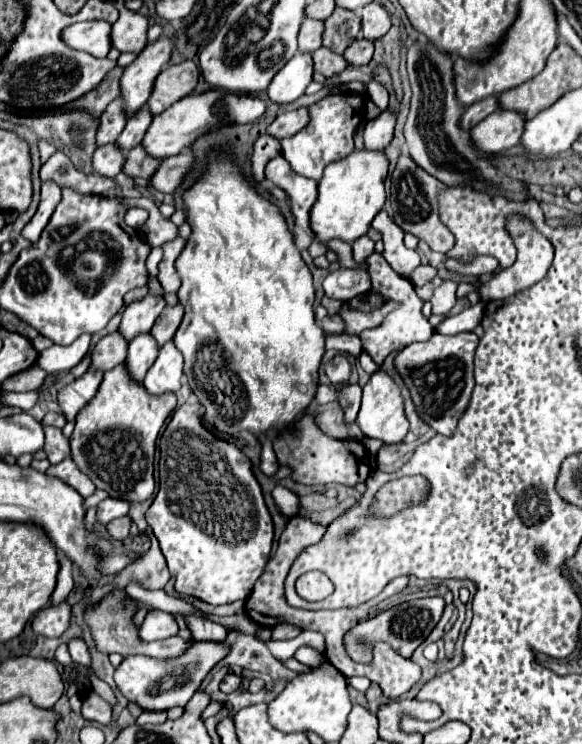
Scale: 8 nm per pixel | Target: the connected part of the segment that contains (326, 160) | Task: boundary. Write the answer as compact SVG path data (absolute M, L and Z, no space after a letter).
M333 94L309 106L309 124L291 136L287 142L281 142L281 152L291 164L291 168L307 178L319 182L323 170L353 152L353 134L365 114L365 100L359 94Z

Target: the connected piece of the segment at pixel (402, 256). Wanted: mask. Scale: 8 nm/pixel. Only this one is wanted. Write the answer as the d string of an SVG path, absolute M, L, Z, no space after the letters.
M381 210L375 220L373 220L373 228L379 230L383 234L383 242L385 242L385 250L383 250L383 258L391 264L391 268L395 268L395 272L399 272L401 276L411 276L411 272L421 264L421 258L415 250L405 248L403 244L403 236L405 232L393 224L393 220L387 216L385 210Z

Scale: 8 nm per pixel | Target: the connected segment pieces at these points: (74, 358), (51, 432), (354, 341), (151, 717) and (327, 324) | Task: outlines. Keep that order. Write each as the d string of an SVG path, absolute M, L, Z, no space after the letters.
M81 334L73 344L69 346L57 346L53 344L51 348L43 350L37 358L37 366L41 366L47 374L61 372L61 370L71 370L71 366L79 364L81 358L89 350L89 334Z
M45 428L45 446L43 446L47 460L51 464L59 464L63 458L69 456L69 442L61 434L59 428Z
M349 334L329 336L325 340L325 348L327 350L341 350L341 352L347 352L351 356L357 356L361 352L361 342L359 342L359 336L349 336Z
M144 710L142 714L137 718L136 722L140 726L145 724L161 724L167 720L167 711L149 712Z
M335 314L335 316L325 316L325 318L321 320L321 328L327 330L327 332L345 330L345 322L343 322L343 318L341 318L339 314Z

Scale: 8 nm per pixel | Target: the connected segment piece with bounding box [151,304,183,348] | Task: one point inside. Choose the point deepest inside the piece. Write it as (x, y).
(167, 324)

